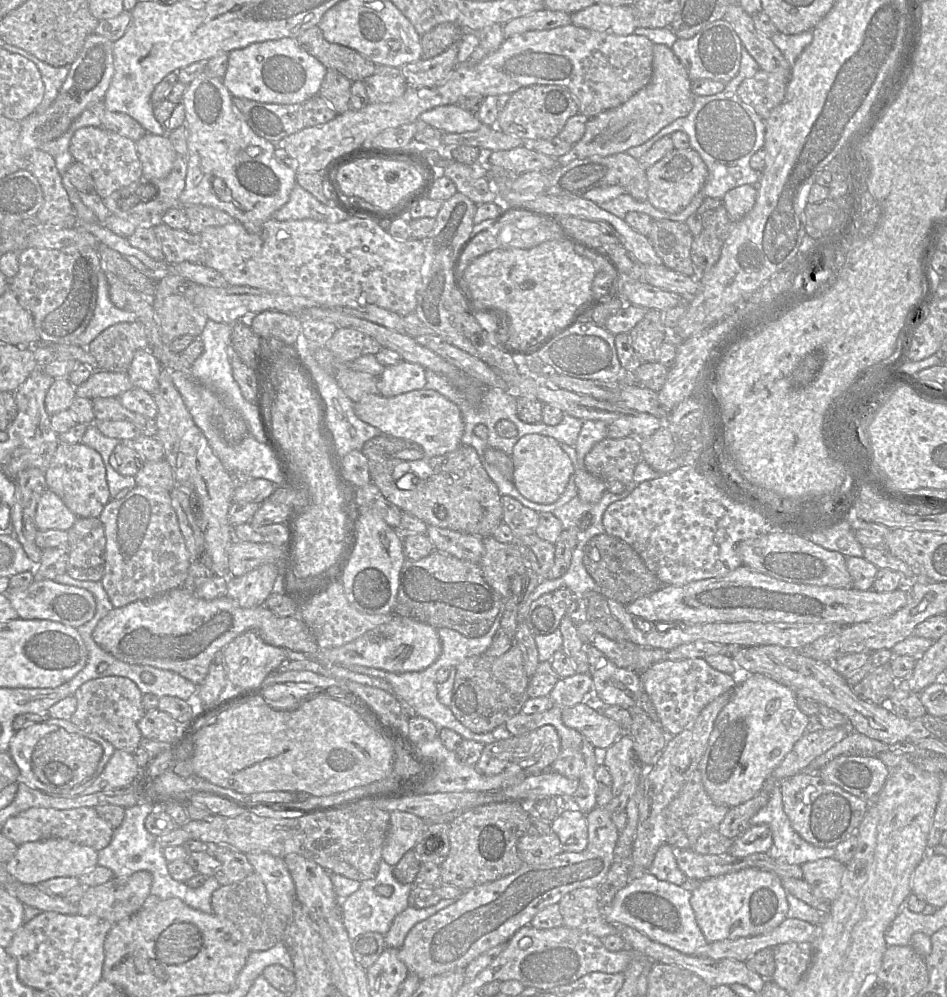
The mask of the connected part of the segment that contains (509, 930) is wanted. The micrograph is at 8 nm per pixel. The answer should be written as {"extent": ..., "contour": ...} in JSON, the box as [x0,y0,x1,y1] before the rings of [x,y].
{"extent":[399,732,645,980],"contour":[[[624,732],[608,749],[603,760],[612,776],[612,800],[603,807],[596,806],[586,814],[588,828],[588,845],[582,852],[562,851],[547,863],[529,865],[524,863],[516,872],[500,879],[478,885],[463,894],[451,905],[414,925],[399,948],[399,958],[410,973],[416,974],[421,980],[453,972],[465,967],[490,948],[507,943],[522,927],[531,923],[533,917],[552,904],[559,904],[567,893],[579,888],[598,888],[606,877],[614,861],[614,849],[619,832],[613,822],[613,815],[625,811],[627,803],[645,774],[643,766],[637,761],[634,743],[629,733]]]}

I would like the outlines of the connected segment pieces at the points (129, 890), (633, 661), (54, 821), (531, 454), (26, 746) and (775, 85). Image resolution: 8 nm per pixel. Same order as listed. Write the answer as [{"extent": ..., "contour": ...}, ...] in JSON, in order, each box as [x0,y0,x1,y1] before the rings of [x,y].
[{"extent":[77,871,152,924],"contour":[[[139,871],[126,877],[113,877],[101,885],[85,887],[77,903],[81,916],[96,916],[115,924],[136,913],[150,895],[152,875]]]},{"extent":[592,632,668,673],"contour":[[[598,632],[593,637],[592,644],[618,667],[637,673],[644,672],[655,663],[668,660],[668,651],[664,649],[637,648],[637,650],[629,650]]]},{"extent":[1,807,114,851],"contour":[[[33,807],[10,817],[3,825],[1,833],[17,846],[40,840],[65,839],[100,851],[110,843],[113,831],[114,829],[93,807],[75,809]]]},{"extent":[512,434,574,504],"contour":[[[528,434],[519,439],[512,452],[513,482],[526,499],[538,504],[551,504],[565,491],[574,466],[560,443],[550,436]]]},{"extent":[7,722,58,793],"contour":[[[45,722],[30,723],[15,731],[7,751],[19,769],[20,779],[29,786],[45,793],[52,793],[53,791],[36,777],[31,768],[33,747],[40,738],[56,731],[58,728],[57,725],[46,724]]]},{"extent":[737,70,788,119],"contour":[[[759,70],[753,77],[745,79],[737,89],[741,101],[752,108],[762,119],[767,119],[772,110],[785,98],[788,80],[784,74],[774,74]]]}]

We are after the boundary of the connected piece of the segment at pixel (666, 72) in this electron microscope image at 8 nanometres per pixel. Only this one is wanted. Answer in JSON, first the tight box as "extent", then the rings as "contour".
{"extent":[571,44,695,158],"contour":[[[664,44],[653,46],[653,74],[651,81],[623,104],[605,110],[586,123],[585,133],[571,149],[572,158],[610,156],[626,152],[655,136],[675,120],[686,117],[694,106],[695,96],[685,67]]]}

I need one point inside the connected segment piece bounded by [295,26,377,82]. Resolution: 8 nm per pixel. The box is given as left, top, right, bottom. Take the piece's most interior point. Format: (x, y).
(346, 61)

